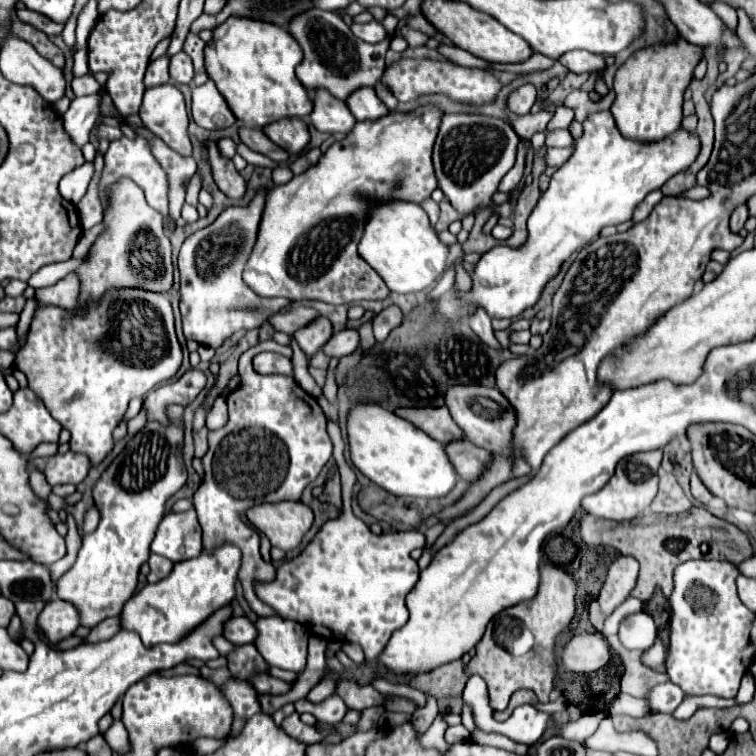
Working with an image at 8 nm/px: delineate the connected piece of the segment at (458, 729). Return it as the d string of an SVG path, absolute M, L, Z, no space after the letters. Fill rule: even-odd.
M458 724L458 726L448 726L448 728L446 728L446 734L444 734L444 740L446 740L448 744L464 742L464 740L468 740L468 738L470 738L470 732L468 732L462 724Z

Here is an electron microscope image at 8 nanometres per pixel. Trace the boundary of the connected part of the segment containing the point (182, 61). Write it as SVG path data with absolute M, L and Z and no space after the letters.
M178 52L176 56L170 58L170 80L178 82L178 84L190 84L194 76L194 68L192 68L192 60L186 52Z

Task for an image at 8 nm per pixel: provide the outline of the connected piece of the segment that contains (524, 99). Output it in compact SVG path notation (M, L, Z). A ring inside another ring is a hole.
M524 84L520 88L516 88L514 92L510 92L508 96L508 108L514 114L528 114L532 104L536 100L536 88L534 84Z

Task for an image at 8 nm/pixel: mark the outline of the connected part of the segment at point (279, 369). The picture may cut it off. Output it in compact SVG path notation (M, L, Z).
M262 352L254 358L254 370L260 374L292 374L292 362L290 358L276 354L276 352Z

